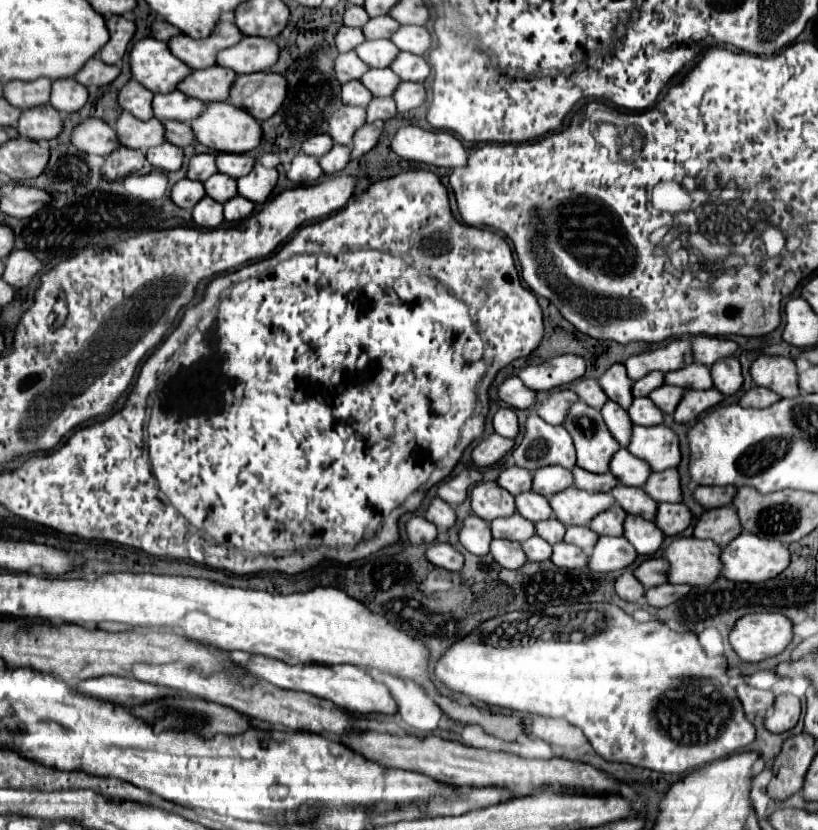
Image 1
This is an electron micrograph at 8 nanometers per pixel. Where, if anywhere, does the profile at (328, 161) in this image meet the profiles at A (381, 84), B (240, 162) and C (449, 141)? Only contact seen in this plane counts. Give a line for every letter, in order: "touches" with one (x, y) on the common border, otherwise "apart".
A: apart
B: apart
C: apart

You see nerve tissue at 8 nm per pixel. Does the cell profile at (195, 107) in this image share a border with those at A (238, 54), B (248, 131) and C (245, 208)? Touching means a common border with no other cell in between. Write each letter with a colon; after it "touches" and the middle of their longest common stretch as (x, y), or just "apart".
A: apart
B: touches (198, 114)
C: apart

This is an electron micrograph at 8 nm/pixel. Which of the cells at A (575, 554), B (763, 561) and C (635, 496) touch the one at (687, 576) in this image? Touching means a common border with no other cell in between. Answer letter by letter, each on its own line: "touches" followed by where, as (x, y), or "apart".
A: apart
B: touches (719, 561)
C: apart

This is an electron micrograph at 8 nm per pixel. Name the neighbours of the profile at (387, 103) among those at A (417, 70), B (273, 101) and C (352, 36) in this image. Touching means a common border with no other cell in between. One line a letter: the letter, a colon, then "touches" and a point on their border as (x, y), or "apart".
A: apart
B: apart
C: apart

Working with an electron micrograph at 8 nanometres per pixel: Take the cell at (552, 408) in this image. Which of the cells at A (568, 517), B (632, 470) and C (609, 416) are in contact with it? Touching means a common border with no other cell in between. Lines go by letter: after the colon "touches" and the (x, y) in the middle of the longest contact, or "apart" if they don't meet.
A: apart
B: apart
C: apart

